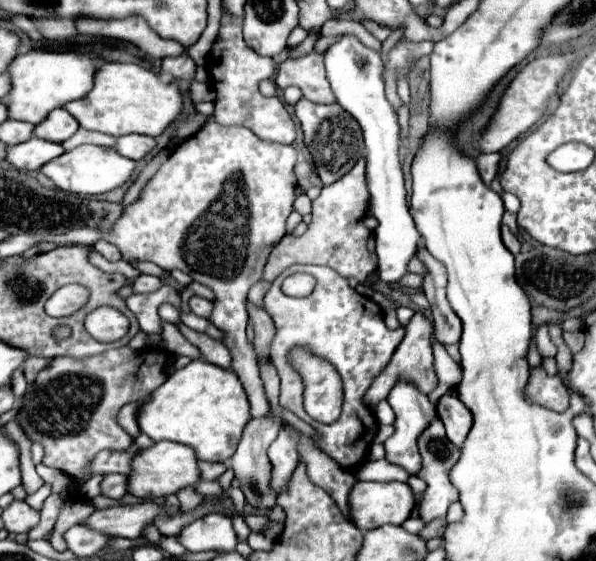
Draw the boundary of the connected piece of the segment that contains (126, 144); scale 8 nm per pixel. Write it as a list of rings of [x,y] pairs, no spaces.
[[[124,135],[124,137],[116,139],[114,149],[118,149],[118,153],[128,157],[128,159],[140,161],[154,145],[156,145],[154,137],[148,137],[148,135]]]

